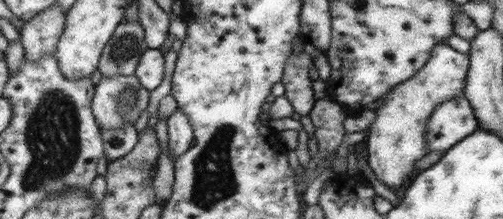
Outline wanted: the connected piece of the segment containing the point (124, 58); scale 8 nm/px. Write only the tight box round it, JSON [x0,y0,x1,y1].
[98,22,147,78]

